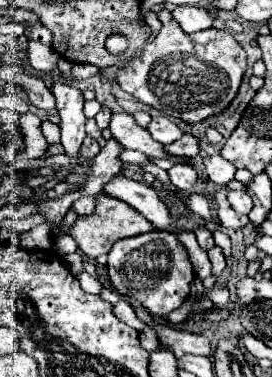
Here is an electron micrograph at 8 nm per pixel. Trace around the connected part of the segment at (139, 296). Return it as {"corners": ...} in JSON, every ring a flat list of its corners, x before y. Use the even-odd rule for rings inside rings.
{"corners":[[151,231,119,239,109,251,107,271,115,293,137,299,155,317,165,317,179,309,189,297,189,287,195,279,189,253,171,231]]}

